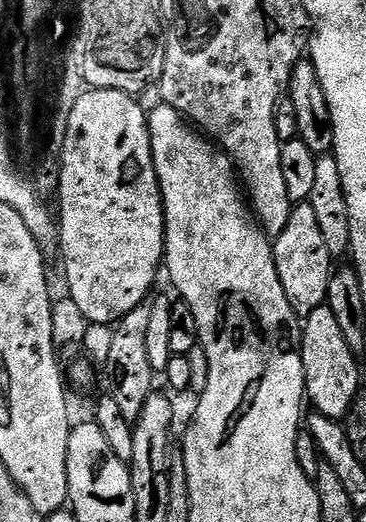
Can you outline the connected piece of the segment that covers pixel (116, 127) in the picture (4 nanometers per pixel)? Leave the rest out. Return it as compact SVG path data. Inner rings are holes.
M120 89L87 90L78 100L73 113L69 115L68 134L65 136L63 166L61 167L60 185L57 196L59 211L57 222L59 228L59 245L61 246L61 264L68 275L71 299L81 307L88 322L111 325L118 323L133 307L144 304L148 300L147 292L155 285L155 276L165 261L165 218L163 216L163 192L157 179L155 160L151 154L151 132L147 126L148 114L138 105L136 98L130 93L122 93Z

